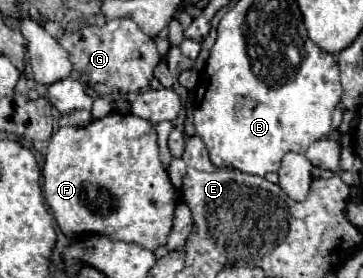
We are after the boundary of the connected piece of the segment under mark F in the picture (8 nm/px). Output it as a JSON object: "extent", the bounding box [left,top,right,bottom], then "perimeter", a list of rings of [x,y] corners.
{"extent":[42,114,176,252],"perimeter":[[[108,114],[82,128],[58,128],[44,156],[42,176],[46,202],[68,238],[84,232],[106,234],[150,252],[168,242],[176,188],[158,158],[156,130],[150,122],[132,114]]]}

